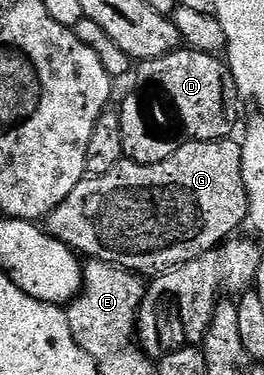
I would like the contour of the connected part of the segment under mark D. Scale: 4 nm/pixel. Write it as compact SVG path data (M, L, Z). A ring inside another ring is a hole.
M186 46L177 52L170 52L161 58L144 60L138 65L140 81L156 84L167 95L169 103L179 115L179 124L188 141L226 140L232 135L231 123L235 120L235 80L226 63L218 55L196 52Z

